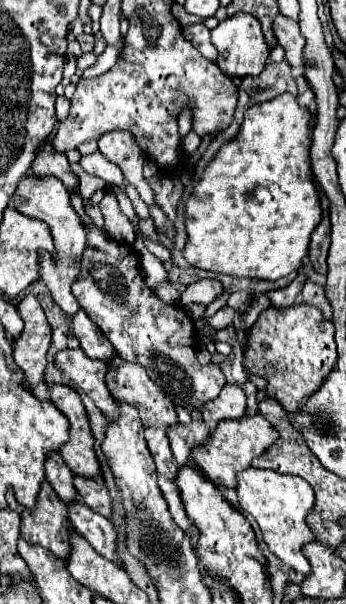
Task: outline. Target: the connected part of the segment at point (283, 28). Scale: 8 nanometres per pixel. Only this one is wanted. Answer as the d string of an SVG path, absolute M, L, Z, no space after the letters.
M277 16L277 22L273 24L273 30L277 34L279 44L285 50L285 60L293 66L293 68L305 68L307 60L303 56L303 48L305 48L305 38L299 32L299 24L291 22L291 18L285 16Z

